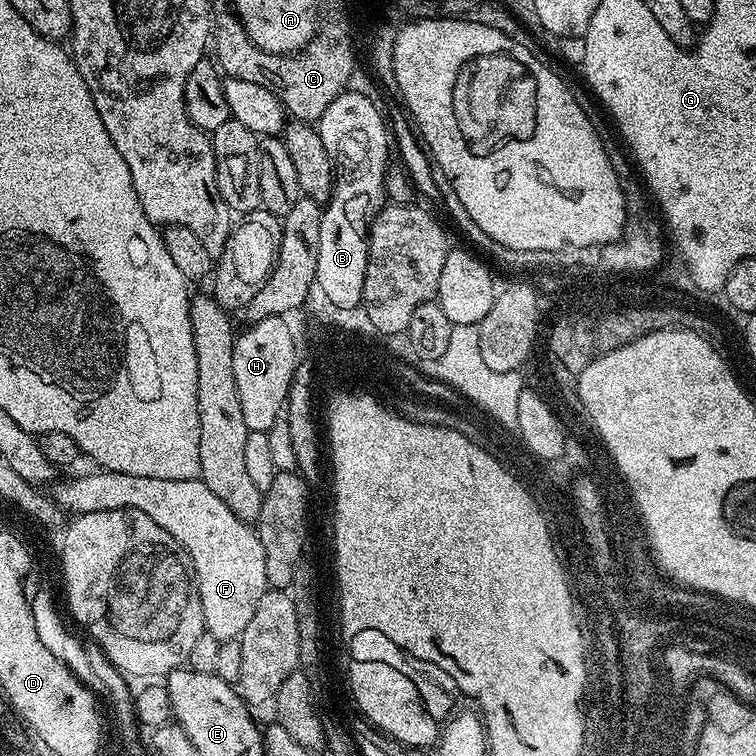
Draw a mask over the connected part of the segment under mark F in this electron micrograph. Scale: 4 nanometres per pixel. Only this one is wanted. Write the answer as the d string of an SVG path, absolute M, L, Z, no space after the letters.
M95 470L96 472L88 472L85 476L76 476L73 480L68 480L65 484L57 483L56 496L54 500L61 509L64 508L71 514L94 514L102 510L122 510L123 508L133 508L134 510L142 510L142 514L147 514L150 518L154 518L154 522L158 522L158 526L162 526L162 530L166 530L166 534L170 534L173 538L184 547L186 554L190 558L190 562L194 566L194 574L196 575L196 585L198 586L198 594L202 602L202 614L204 615L204 631L214 634L214 638L221 640L235 640L242 634L242 630L246 630L246 626L250 622L250 618L254 618L254 610L258 610L258 602L262 602L265 592L269 591L268 579L266 578L266 554L262 550L262 542L253 525L247 524L242 518L238 518L234 514L234 510L230 510L230 506L226 506L226 502L222 502L222 498L218 498L218 494L214 494L214 490L210 490L205 486L203 480L197 478L194 480L167 480L166 478L142 478L134 474L122 474L121 472L109 472L107 470Z

